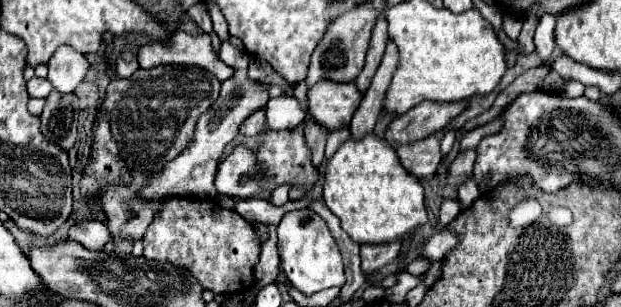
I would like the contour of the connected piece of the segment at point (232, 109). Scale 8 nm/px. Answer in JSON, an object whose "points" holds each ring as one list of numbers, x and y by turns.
{"points":[[223,40,221,50,219,50,219,58,235,70,235,76,221,84,219,98,211,104,211,108,207,112,203,112,199,116,199,124,195,124,195,138,191,140,191,144,183,152,179,152,173,160,163,164,161,174,157,178,153,178,149,184,141,186,139,196,143,200,147,200,147,202,153,200,155,202,155,200,163,200,163,196,173,198,173,196,193,196,193,194,199,200,207,200,207,198,215,200,217,192,215,192,213,180,215,180,217,164,219,164,219,158,221,158,225,146,237,136,239,126,253,112,265,108,265,104,269,102,267,84,257,84,247,76,249,54,245,50,239,50,229,40]]}

